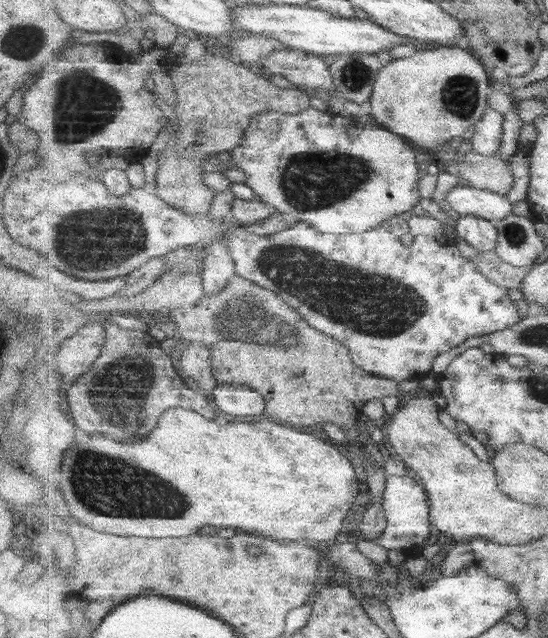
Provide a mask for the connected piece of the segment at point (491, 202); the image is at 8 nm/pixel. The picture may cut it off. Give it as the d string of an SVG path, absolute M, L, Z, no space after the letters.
M472 186L454 187L446 201L460 216L477 216L489 221L507 219L513 215L513 206L507 196Z

